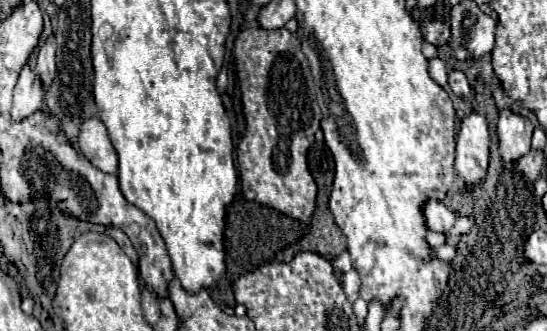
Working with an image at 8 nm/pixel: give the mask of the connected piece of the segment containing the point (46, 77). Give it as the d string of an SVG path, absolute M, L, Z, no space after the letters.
M50 37L46 41L44 47L40 47L38 51L38 63L36 63L36 73L42 81L42 89L48 91L48 85L52 85L52 79L56 75L56 65L54 65L54 51L56 51L56 43L54 37Z

